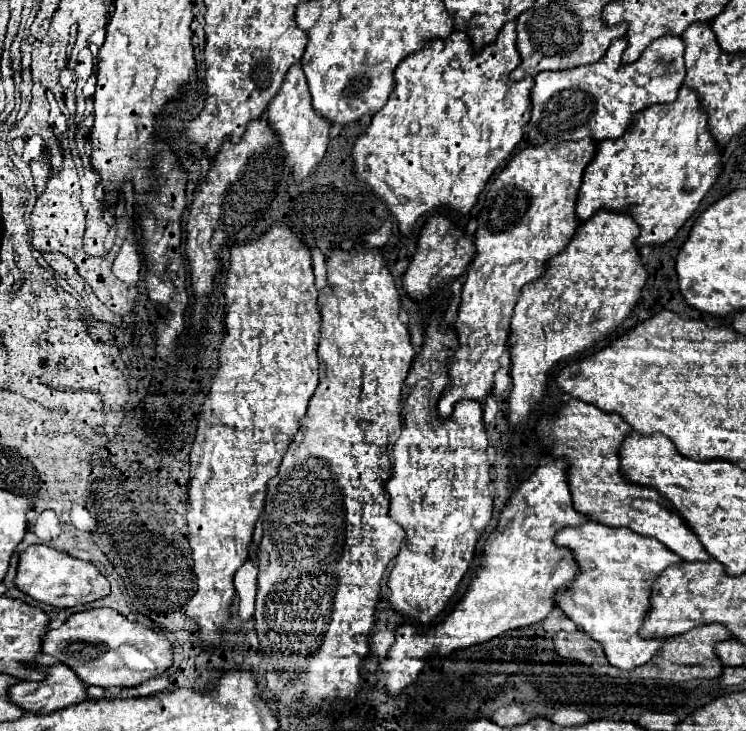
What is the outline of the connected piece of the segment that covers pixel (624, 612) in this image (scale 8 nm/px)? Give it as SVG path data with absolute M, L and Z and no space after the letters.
M593 520L561 530L555 542L569 546L581 568L573 588L557 594L557 606L603 646L613 666L633 670L647 664L667 642L667 638L641 638L639 634L651 608L651 584L665 568L681 564L683 560L655 538L645 538L629 528L611 528Z

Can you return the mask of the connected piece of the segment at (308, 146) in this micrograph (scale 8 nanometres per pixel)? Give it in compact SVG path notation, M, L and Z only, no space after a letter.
M299 62L289 70L289 76L285 78L281 92L277 92L273 102L269 102L265 120L277 134L277 138L285 150L285 158L291 162L293 178L295 180L309 178L317 170L319 162L325 158L331 124L325 124L325 120L321 120L321 116L317 116L317 112L313 112L313 106L309 100L309 90L307 90L305 76L301 72Z

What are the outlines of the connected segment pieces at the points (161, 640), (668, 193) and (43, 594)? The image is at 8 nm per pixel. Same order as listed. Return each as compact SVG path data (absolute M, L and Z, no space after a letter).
M91 608L71 614L61 628L49 630L41 650L67 664L85 684L101 688L127 688L163 674L173 664L171 642L143 624L129 622L113 608Z
M683 86L671 104L655 104L635 116L635 124L617 140L603 140L583 174L577 218L589 220L597 210L629 214L641 228L637 248L669 242L697 210L721 168L721 150L707 130L699 98Z
M47 544L29 546L25 552L21 552L19 564L17 564L15 586L23 594L31 596L33 600L55 606L55 608L89 604L89 602L105 598L109 594L109 582L105 580L105 576L97 570L97 566L93 562L71 558L69 554L57 552L55 548L51 548Z

